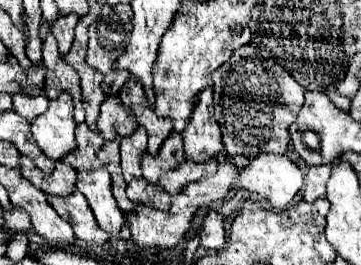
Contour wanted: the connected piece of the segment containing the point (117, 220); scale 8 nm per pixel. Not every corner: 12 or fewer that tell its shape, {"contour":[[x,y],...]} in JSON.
{"contour":[[77,171],[101,229],[117,239],[123,213],[109,171]]}

